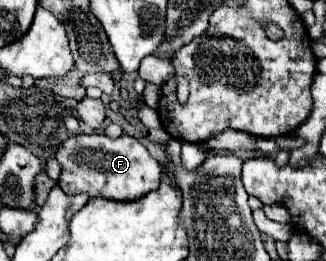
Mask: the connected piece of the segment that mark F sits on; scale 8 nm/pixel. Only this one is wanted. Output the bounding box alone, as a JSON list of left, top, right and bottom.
[55,133,163,201]

